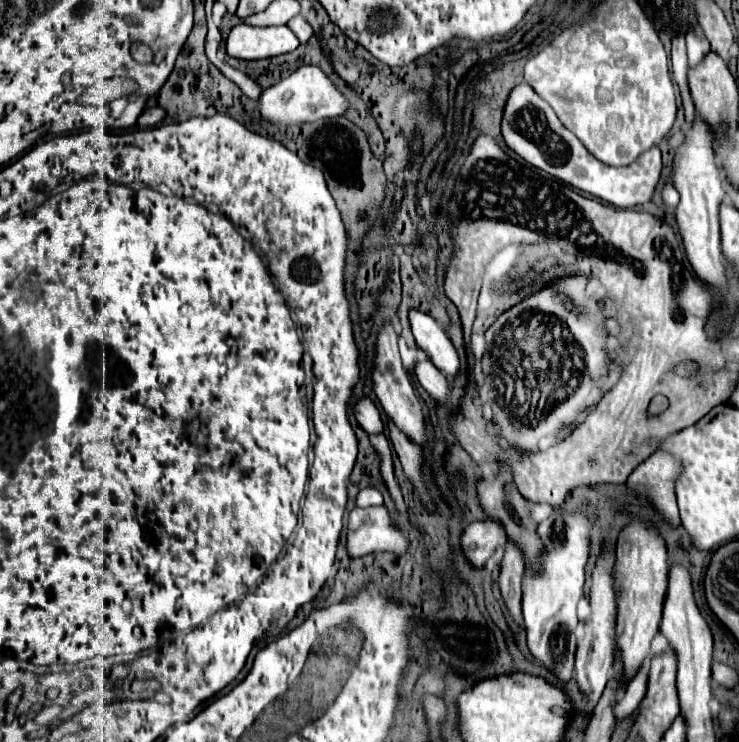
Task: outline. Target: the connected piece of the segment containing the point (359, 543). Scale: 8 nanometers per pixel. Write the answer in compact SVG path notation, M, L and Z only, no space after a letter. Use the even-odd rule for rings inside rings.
M385 506L353 508L347 522L347 554L349 558L363 558L377 550L407 552L409 542L395 528Z

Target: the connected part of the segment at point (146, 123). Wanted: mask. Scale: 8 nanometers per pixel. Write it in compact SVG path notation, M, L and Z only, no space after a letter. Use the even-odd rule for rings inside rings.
M159 106L147 108L147 110L139 116L137 124L139 124L141 128L151 128L151 126L157 126L157 124L163 120L163 116L165 116L165 110L163 110L163 108L159 108Z

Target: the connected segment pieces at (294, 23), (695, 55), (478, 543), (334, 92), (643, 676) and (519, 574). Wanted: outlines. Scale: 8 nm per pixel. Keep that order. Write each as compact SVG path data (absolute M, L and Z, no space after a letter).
M297 16L297 18L291 20L287 26L293 30L293 34L299 38L301 44L305 44L305 42L313 36L313 28L311 28L311 24L309 24L307 20L303 20L303 16Z
M687 34L687 56L689 56L691 66L697 66L709 50L711 48L709 48L709 42L705 38L697 38L693 34Z
M491 520L469 524L461 536L463 556L475 570L483 568L483 564L493 554L493 550L503 544L507 544L505 532L497 522Z
M301 66L289 78L281 80L279 84L263 90L261 98L261 116L277 126L293 126L301 122L315 122L321 118L343 116L349 110L349 100L339 92L339 88L331 82L331 78L319 66Z
M643 664L643 668L639 668L639 672L629 682L629 686L625 690L625 696L617 702L617 706L613 710L615 712L615 726L639 708L639 704L645 696L645 690L647 690L647 672L649 672L649 664Z
M515 544L505 546L505 554L501 560L501 574L499 574L499 588L503 602L511 614L511 618L523 626L521 616L521 578L523 578L525 566L523 566L523 554Z

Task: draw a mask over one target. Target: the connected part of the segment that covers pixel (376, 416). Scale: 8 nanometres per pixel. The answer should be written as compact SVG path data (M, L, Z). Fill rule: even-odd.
M361 398L359 402L353 404L353 414L359 422L359 426L367 432L367 434L379 434L383 432L383 420L379 410L375 408L375 404L369 398Z

